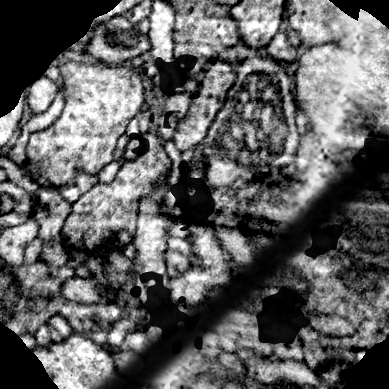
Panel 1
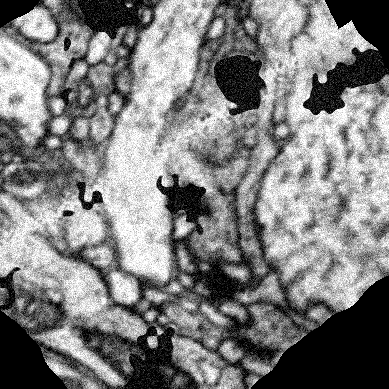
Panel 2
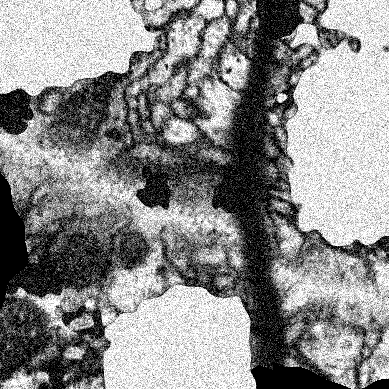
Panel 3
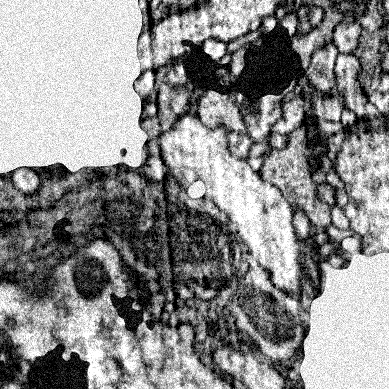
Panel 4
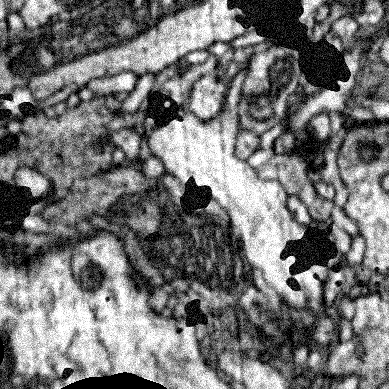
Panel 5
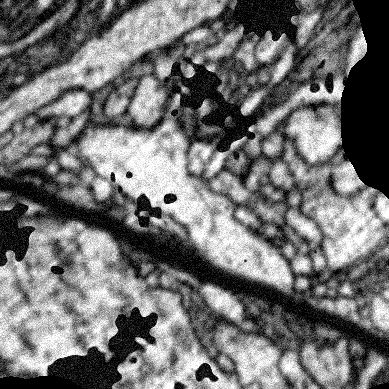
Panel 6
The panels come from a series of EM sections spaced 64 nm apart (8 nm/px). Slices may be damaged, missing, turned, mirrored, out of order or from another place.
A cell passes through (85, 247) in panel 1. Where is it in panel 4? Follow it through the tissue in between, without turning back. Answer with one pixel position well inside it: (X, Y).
(290, 169)

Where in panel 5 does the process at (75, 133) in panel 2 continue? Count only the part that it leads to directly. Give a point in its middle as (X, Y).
(286, 144)

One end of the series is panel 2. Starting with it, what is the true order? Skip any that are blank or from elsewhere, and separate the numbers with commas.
2, 6, 5, 4, 3, 1

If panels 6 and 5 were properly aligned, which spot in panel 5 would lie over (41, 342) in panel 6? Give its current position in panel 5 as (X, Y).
(52, 353)

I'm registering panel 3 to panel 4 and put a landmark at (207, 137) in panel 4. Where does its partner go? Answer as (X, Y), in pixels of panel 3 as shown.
(231, 96)

